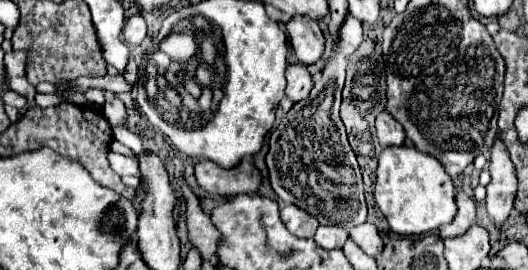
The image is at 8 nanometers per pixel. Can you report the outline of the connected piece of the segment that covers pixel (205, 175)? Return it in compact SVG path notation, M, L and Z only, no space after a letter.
M242 159L236 167L224 169L214 161L198 161L194 165L196 181L202 189L214 195L240 195L240 193L256 193L260 187L260 171L254 167L252 159Z

